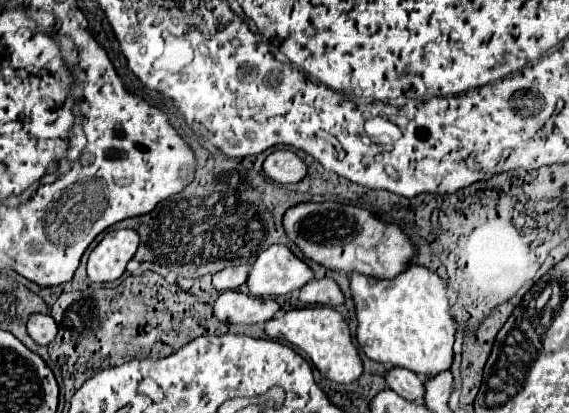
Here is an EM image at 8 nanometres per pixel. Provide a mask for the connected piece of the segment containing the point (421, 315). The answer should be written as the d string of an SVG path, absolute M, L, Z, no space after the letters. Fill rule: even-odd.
M412 264L394 280L352 274L350 288L358 316L356 340L368 358L424 376L436 376L452 366L456 320L450 314L446 282L436 272Z

